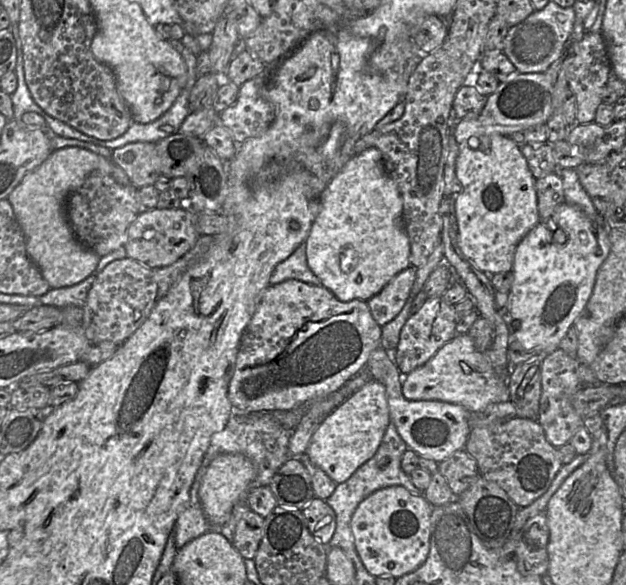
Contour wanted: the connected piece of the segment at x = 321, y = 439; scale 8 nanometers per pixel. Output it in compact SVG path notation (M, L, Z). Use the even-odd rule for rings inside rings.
M369 380L322 420L305 454L336 484L343 483L375 455L389 422L386 387Z

